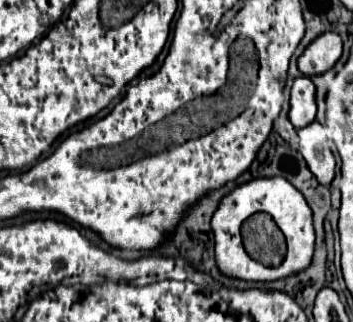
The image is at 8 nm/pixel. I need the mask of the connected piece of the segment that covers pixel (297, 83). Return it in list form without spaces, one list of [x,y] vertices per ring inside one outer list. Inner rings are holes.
[[[297,77],[291,87],[291,99],[289,99],[289,121],[295,129],[305,127],[315,119],[317,105],[315,105],[315,85],[309,77]]]

